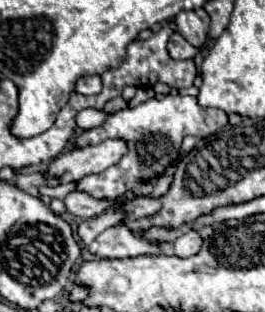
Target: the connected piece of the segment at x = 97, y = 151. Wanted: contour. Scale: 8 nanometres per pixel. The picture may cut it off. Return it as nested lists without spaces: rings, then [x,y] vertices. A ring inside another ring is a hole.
[[[104,140],[102,144],[90,148],[74,148],[72,152],[54,158],[48,164],[44,176],[54,176],[60,180],[60,184],[78,182],[84,176],[100,174],[106,168],[114,166],[124,154],[126,154],[124,140]]]

